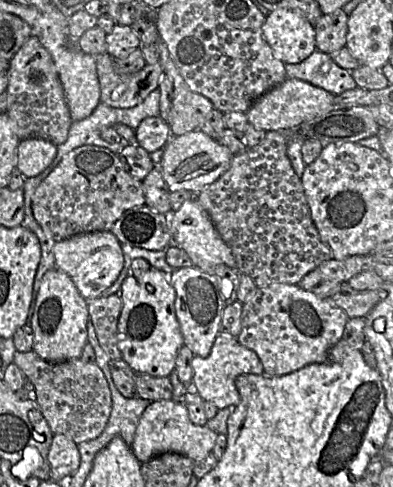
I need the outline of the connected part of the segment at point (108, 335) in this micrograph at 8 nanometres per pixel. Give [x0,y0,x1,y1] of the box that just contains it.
[86,293,122,360]

